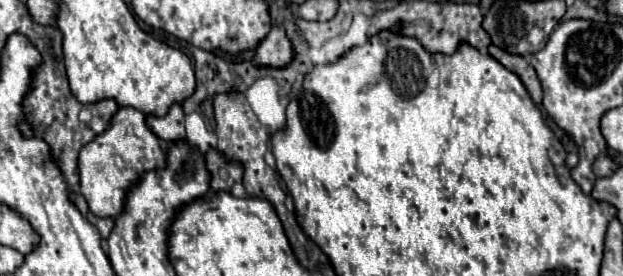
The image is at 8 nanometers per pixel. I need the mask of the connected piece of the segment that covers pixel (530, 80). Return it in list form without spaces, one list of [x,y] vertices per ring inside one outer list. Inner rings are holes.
[[[491,45],[489,47],[489,55],[495,57],[503,67],[507,67],[509,71],[513,71],[525,85],[525,89],[529,91],[531,99],[539,105],[541,103],[541,83],[537,79],[537,73],[535,69],[521,57],[521,55],[511,55],[511,53],[505,53],[503,49]]]

